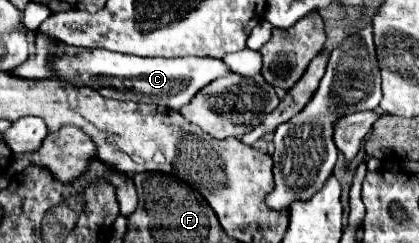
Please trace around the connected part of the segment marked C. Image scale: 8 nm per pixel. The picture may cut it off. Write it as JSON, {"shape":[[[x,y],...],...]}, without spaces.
{"shape":[[[53,44],[53,48],[61,52],[61,58],[53,60],[53,68],[57,68],[57,80],[73,84],[75,88],[89,86],[103,98],[161,104],[173,110],[181,110],[181,106],[189,104],[195,94],[213,80],[231,74],[231,68],[221,58],[211,56],[139,58],[101,48],[93,48],[93,52],[81,52],[81,48],[69,48],[67,44]]]}

